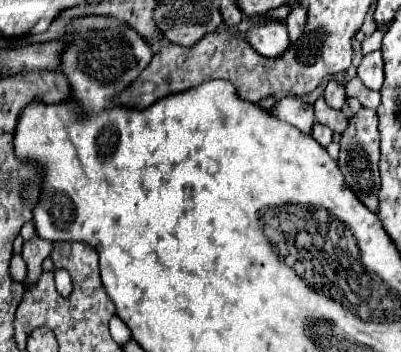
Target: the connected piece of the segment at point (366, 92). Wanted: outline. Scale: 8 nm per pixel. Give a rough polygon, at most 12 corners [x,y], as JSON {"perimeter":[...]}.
{"perimeter":[[348,83],[346,95],[356,97],[362,107],[378,109],[380,91],[364,83]]}

